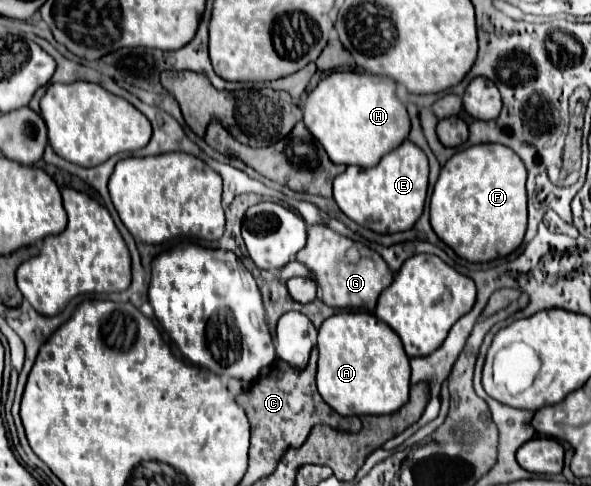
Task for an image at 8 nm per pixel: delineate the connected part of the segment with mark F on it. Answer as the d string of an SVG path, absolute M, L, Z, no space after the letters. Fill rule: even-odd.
M477 144L457 152L441 168L431 194L431 226L435 234L469 262L489 262L511 254L527 228L527 170L523 162L501 144Z

